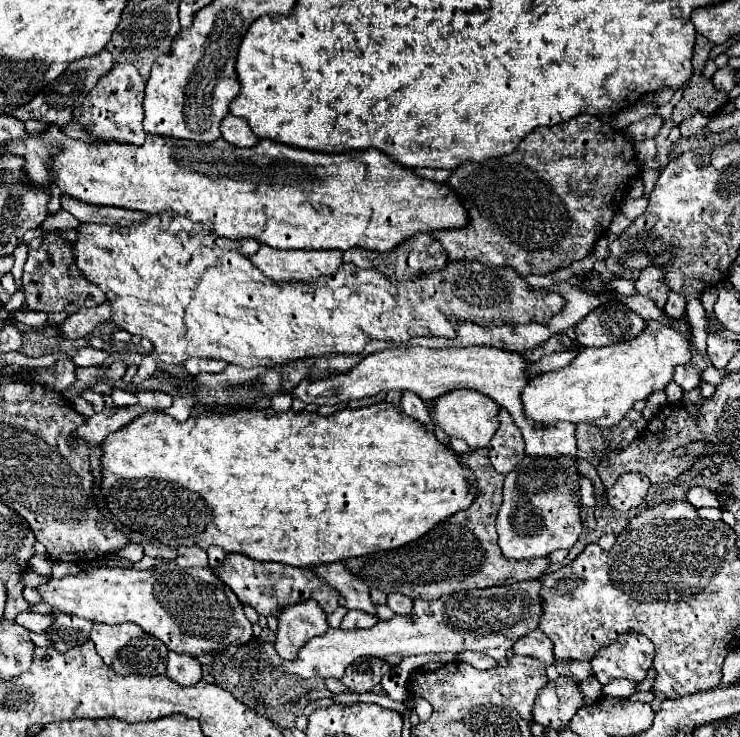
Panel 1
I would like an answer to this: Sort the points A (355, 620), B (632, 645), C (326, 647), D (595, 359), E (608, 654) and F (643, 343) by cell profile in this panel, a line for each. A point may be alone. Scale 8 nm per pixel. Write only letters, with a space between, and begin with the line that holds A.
A
B E
C
D F

